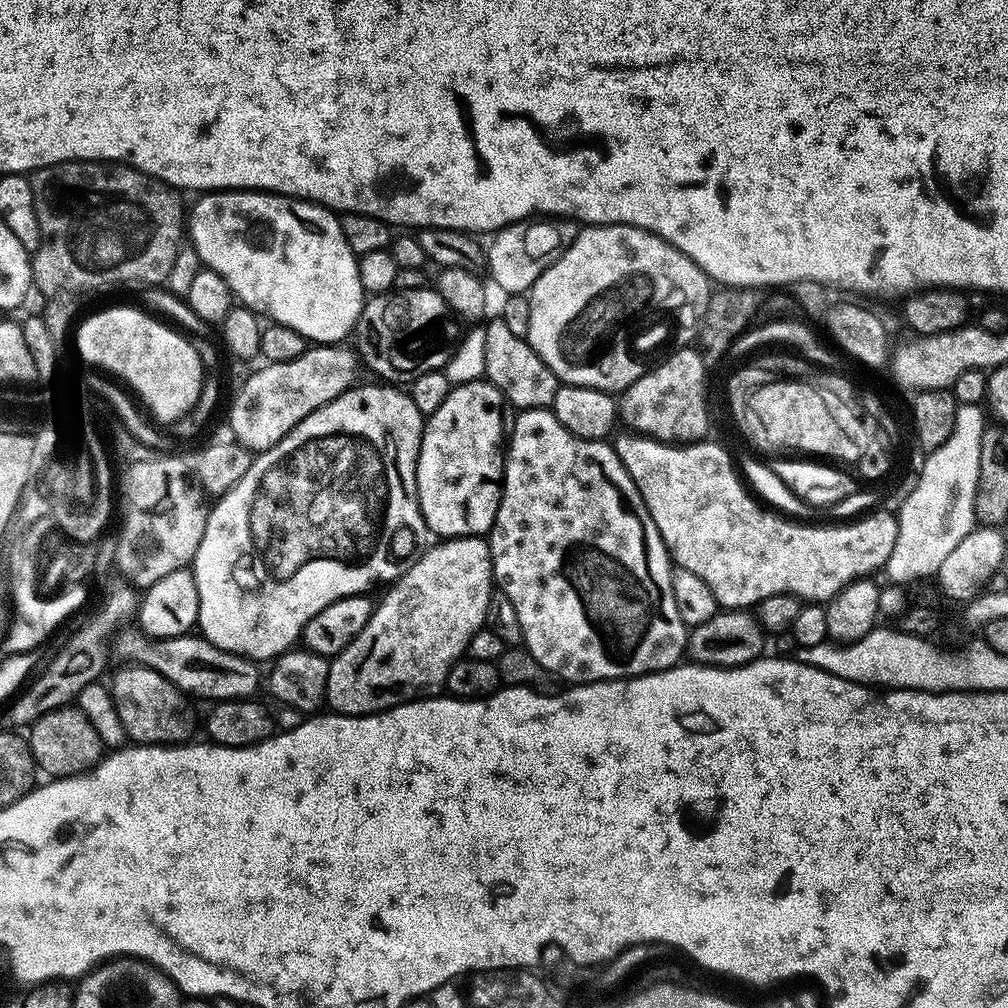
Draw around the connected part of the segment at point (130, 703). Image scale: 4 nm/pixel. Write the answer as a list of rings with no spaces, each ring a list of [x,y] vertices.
[[[120,666],[116,677],[110,680],[112,697],[122,718],[129,741],[137,745],[161,744],[175,746],[191,741],[196,728],[193,701],[169,682],[162,674],[143,666]]]

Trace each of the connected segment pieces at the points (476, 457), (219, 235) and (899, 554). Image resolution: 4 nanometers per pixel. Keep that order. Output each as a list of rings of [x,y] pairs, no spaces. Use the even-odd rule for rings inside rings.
[[[487,379],[478,380],[458,384],[449,392],[446,402],[442,402],[442,406],[438,406],[438,410],[434,410],[434,414],[427,417],[424,425],[424,433],[420,439],[420,453],[416,459],[416,497],[420,503],[420,509],[424,515],[424,521],[428,527],[429,533],[436,538],[451,538],[453,536],[478,536],[483,537],[491,532],[494,526],[494,518],[498,514],[498,506],[500,505],[500,495],[504,489],[504,458],[506,455],[506,420],[504,424],[504,408],[506,409],[506,401],[504,395],[499,392],[494,385],[489,384]]]
[[[212,190],[199,197],[196,205],[191,205],[190,215],[186,220],[186,232],[190,237],[191,247],[195,248],[200,255],[200,262],[203,267],[214,270],[226,278],[226,286],[230,286],[233,297],[243,307],[251,308],[253,312],[261,317],[267,318],[273,324],[290,326],[290,330],[298,330],[304,339],[315,342],[317,345],[326,344],[339,345],[341,342],[353,335],[358,318],[364,309],[366,293],[362,282],[358,278],[358,257],[350,250],[346,243],[346,237],[342,235],[340,216],[331,208],[325,208],[323,204],[314,204],[310,200],[297,200],[295,196],[278,196],[275,192],[262,192],[259,190]]]
[[[962,404],[956,409],[956,422],[954,434],[942,442],[942,446],[931,449],[924,460],[924,465],[919,465],[917,486],[903,497],[903,504],[896,517],[899,522],[898,538],[890,552],[890,558],[884,567],[889,580],[894,584],[907,584],[922,578],[933,577],[943,559],[954,550],[962,539],[976,527],[976,496],[978,490],[979,455],[982,454],[982,438],[986,427],[984,421],[985,409],[978,404]]]

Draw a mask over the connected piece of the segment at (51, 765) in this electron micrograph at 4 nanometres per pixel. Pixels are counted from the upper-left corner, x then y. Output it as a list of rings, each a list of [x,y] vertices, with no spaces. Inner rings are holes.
[[[79,706],[55,708],[38,718],[30,725],[26,739],[32,749],[32,757],[36,760],[37,769],[45,772],[48,778],[63,778],[65,776],[83,777],[101,763],[106,749],[98,738],[98,730],[90,726],[86,714]]]

